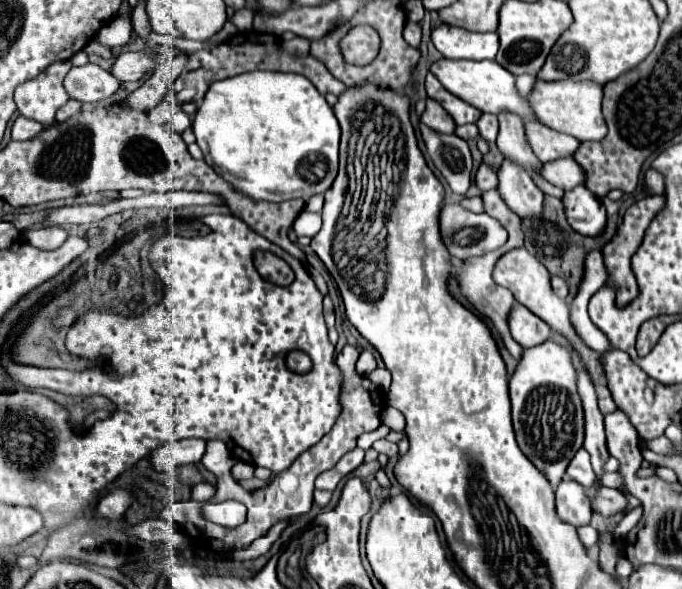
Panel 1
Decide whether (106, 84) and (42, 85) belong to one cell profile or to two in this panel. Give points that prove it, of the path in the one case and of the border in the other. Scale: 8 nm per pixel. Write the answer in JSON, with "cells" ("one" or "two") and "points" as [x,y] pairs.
{"cells":"two","points":[[69,98],[68,92],[66,91],[66,89],[64,89],[63,82],[65,76],[70,72],[70,69],[72,69],[73,66]]}

